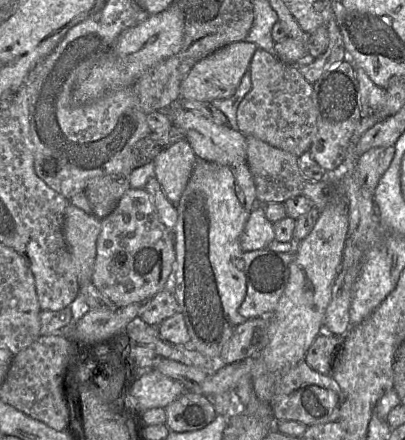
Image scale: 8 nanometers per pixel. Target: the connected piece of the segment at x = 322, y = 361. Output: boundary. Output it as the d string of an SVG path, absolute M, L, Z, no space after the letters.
M326 332L319 334L309 347L304 360L315 371L331 375L332 356L335 359L340 352L344 336L335 336Z

